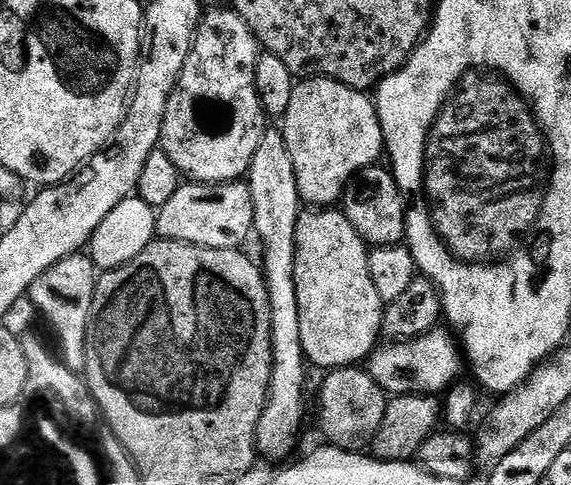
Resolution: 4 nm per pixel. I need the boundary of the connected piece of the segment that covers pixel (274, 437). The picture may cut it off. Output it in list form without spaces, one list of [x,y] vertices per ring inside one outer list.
[[[266,128],[259,147],[255,150],[255,159],[247,174],[247,184],[251,191],[253,204],[253,233],[261,240],[259,264],[265,275],[265,286],[271,307],[271,343],[273,344],[273,370],[269,384],[269,398],[265,400],[265,410],[257,424],[257,451],[269,461],[288,462],[293,448],[297,445],[297,436],[301,433],[301,420],[305,417],[305,369],[307,362],[303,343],[299,339],[299,299],[295,299],[295,227],[297,217],[303,211],[303,202],[299,187],[295,183],[295,166],[291,164],[291,151],[283,139],[280,128]]]

